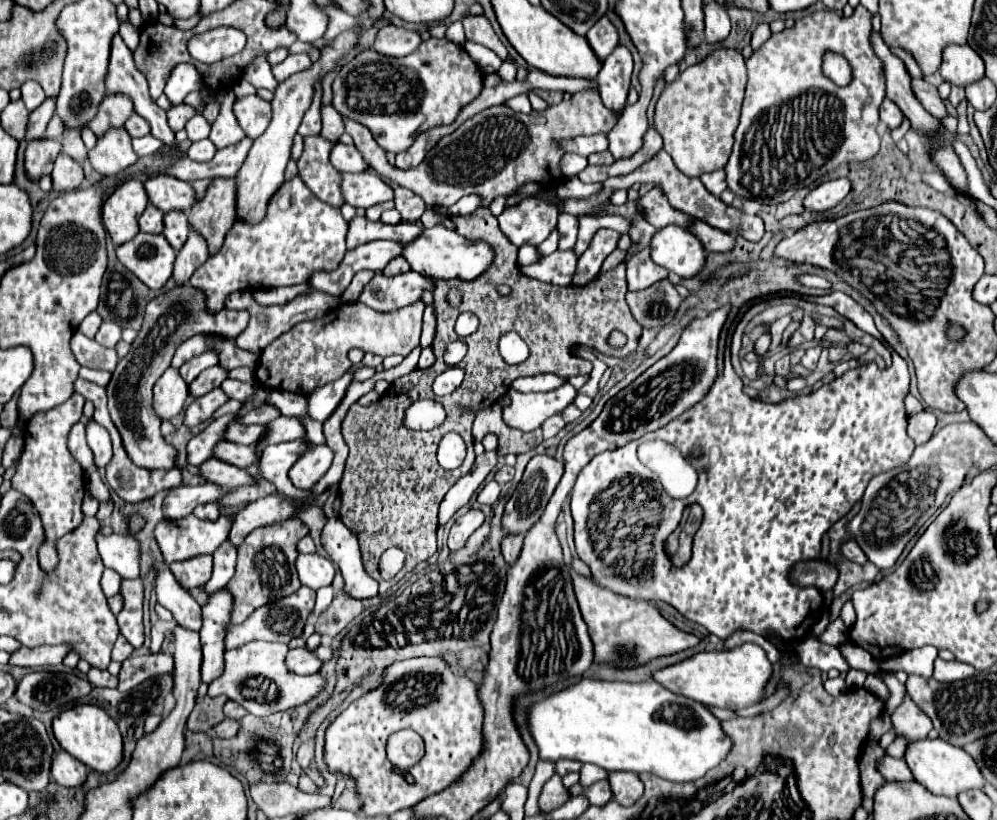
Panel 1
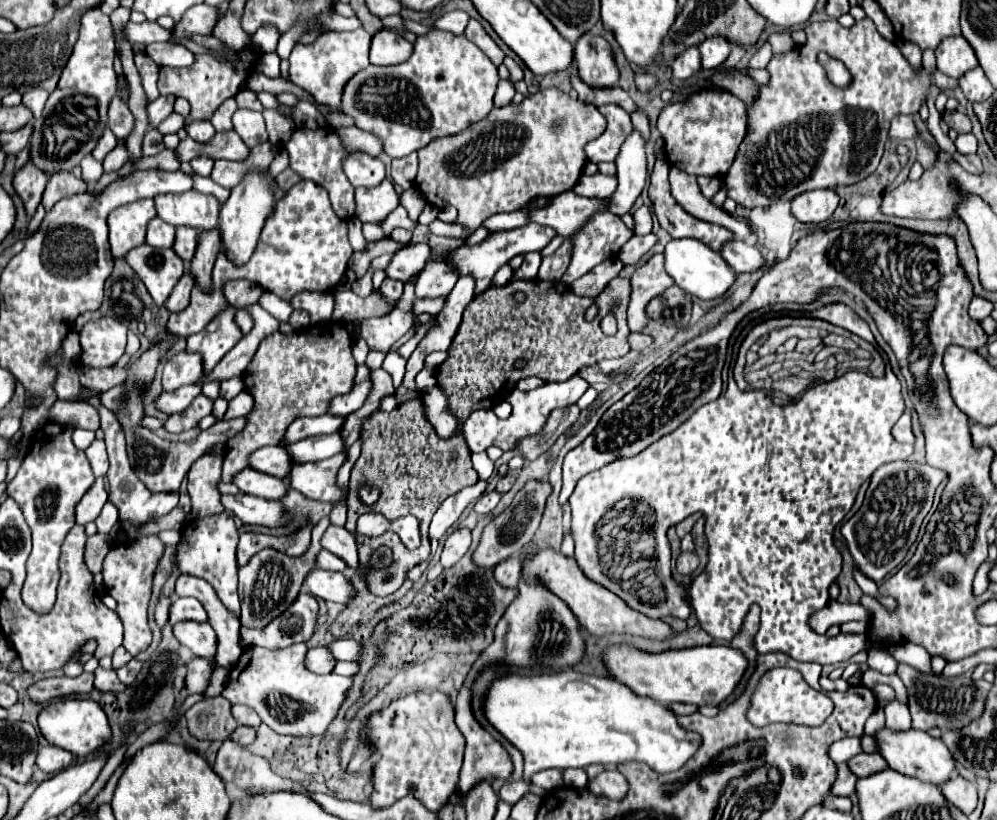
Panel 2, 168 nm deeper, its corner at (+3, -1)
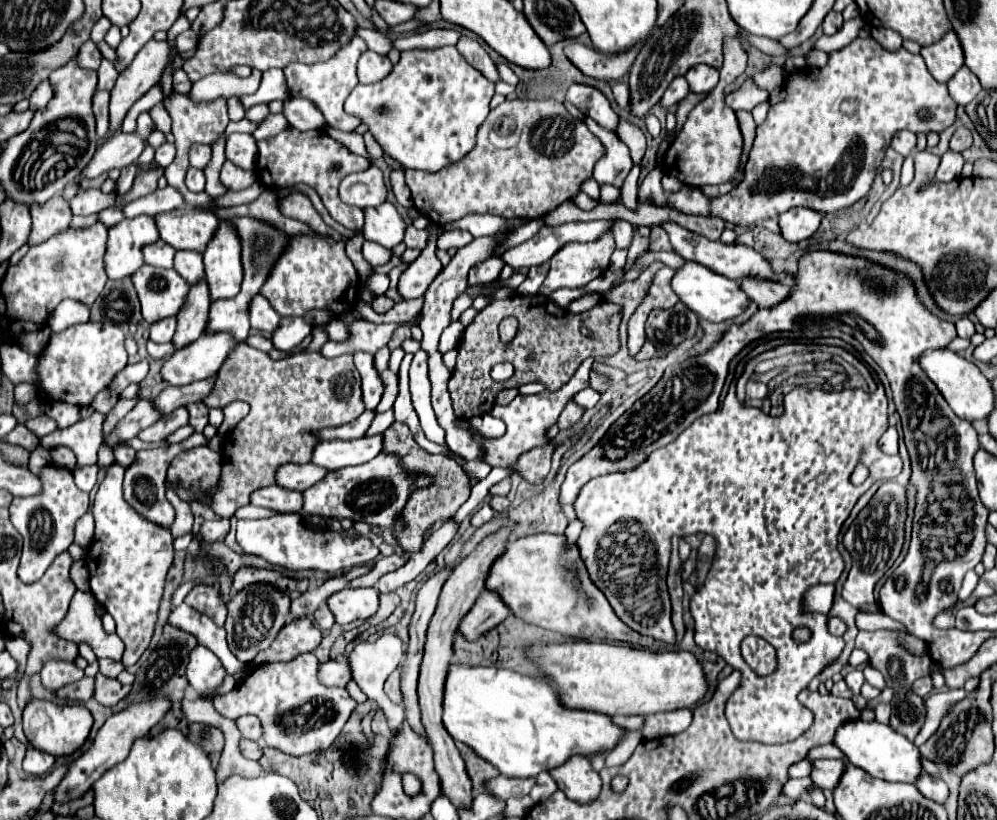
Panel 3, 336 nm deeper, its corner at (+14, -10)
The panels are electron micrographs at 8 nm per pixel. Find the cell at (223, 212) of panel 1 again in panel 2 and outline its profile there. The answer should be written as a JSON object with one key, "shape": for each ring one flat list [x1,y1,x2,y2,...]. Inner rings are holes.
{"shape":[[218,228,198,232,198,246,192,258,192,274,198,286,204,284,210,288,210,272,220,248,222,248,222,238]]}

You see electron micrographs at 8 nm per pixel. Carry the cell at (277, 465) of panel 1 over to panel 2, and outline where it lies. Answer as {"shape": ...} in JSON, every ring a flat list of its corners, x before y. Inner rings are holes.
{"shape":[[338,434,312,436,312,438,304,438,300,442,286,446,286,452,294,464,296,462,318,462,318,460,330,458,342,450,344,450,344,444]]}

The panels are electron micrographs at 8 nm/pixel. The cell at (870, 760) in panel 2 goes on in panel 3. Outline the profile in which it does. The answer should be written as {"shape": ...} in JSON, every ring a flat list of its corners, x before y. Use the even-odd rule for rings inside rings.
{"shape":[[819,759,813,761,809,777,813,785,817,785,819,789,833,789,841,779,841,769,843,769,843,761,839,759]]}

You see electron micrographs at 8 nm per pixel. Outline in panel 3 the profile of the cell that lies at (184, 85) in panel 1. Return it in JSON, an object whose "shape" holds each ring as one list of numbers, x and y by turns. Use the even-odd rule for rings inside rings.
{"shape":[[147,111,141,113,137,119,137,131,131,135,119,133,117,137,105,141,97,149,97,153,93,155,89,165,75,177,73,185,81,185,83,179,95,179,101,173,107,173,111,169,123,169,123,167,135,163,137,157,141,155,141,151,145,149,145,141,153,129,155,129,155,123,149,117,149,113]]}

